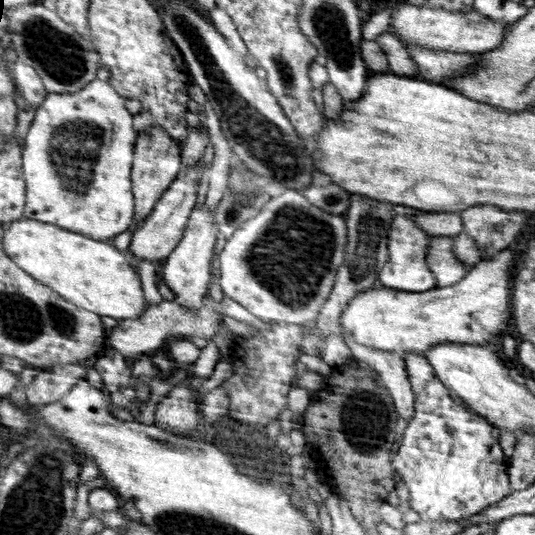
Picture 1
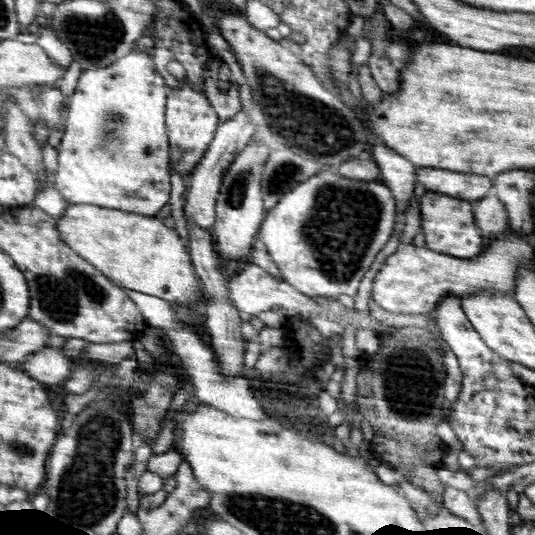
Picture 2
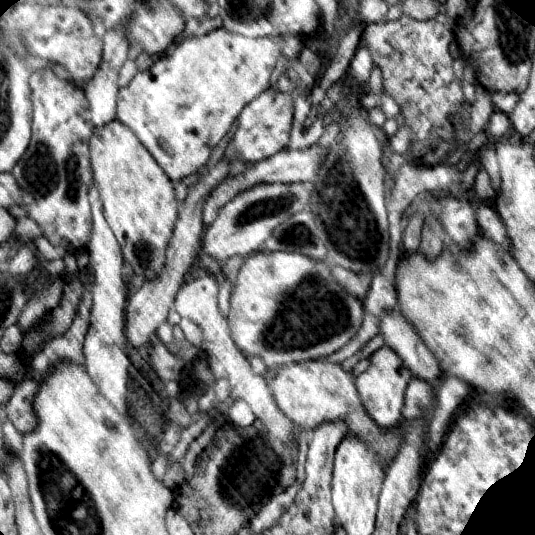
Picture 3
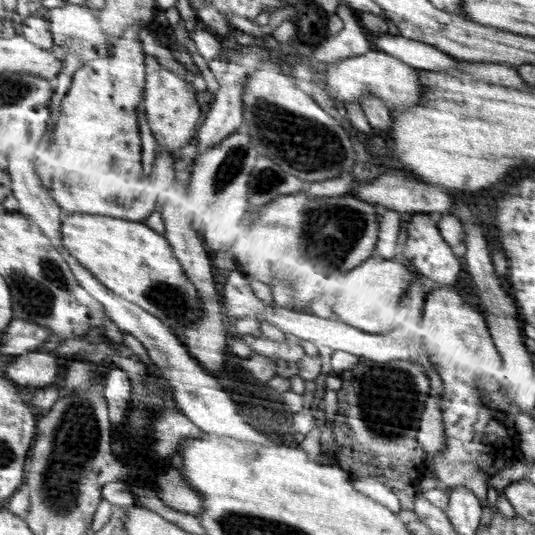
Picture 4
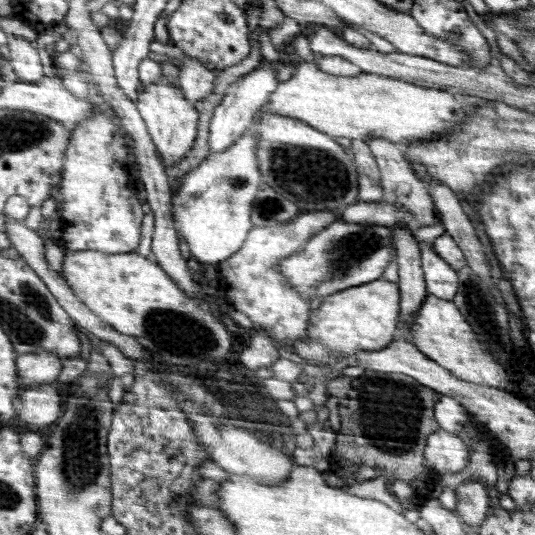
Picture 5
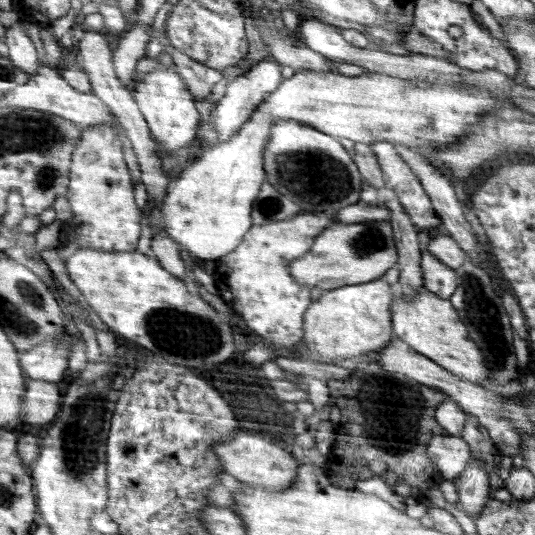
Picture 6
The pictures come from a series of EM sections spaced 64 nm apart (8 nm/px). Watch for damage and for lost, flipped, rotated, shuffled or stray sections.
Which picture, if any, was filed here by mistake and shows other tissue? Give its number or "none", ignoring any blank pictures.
none

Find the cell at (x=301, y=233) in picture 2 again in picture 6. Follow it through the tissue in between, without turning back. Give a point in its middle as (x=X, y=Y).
(x=348, y=255)

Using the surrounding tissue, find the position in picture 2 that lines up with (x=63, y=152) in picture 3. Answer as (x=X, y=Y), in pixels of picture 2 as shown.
(x=56, y=266)

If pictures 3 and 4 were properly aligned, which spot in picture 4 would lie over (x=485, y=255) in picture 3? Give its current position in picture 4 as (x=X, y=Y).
(x=422, y=79)

